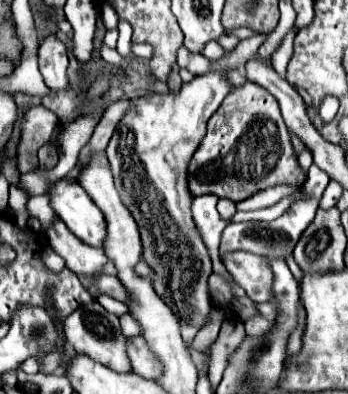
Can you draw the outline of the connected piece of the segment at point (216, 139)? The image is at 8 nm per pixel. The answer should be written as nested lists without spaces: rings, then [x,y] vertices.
[[[246,81],[244,85],[240,85],[228,93],[228,97],[220,105],[220,109],[210,117],[208,131],[188,165],[188,191],[192,197],[212,193],[218,197],[226,197],[230,201],[242,201],[266,187],[282,185],[282,183],[292,185],[302,179],[304,179],[302,169],[292,155],[290,131],[284,125],[276,99],[264,87],[260,87],[252,81]]]

